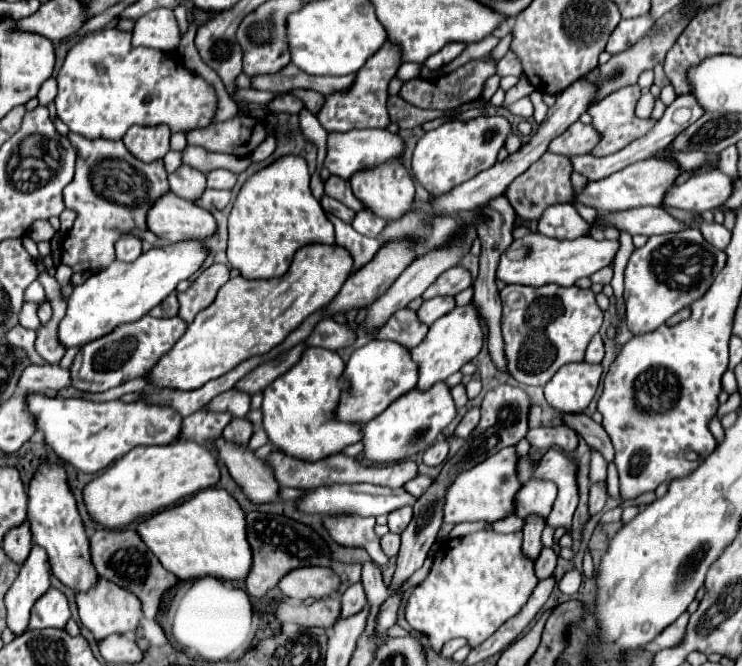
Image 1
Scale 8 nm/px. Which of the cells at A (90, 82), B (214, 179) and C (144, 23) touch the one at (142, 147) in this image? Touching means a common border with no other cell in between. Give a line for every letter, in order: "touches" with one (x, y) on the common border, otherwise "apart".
A: touches (147, 125)
B: apart
C: apart

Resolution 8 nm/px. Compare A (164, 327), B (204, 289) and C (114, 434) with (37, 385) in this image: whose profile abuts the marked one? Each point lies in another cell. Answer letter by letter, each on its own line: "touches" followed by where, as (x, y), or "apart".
A: touches (69, 377)
B: apart
C: touches (34, 392)

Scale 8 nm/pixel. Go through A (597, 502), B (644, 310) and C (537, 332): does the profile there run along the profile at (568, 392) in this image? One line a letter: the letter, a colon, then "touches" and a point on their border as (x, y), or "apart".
A: apart
B: apart
C: touches (559, 368)

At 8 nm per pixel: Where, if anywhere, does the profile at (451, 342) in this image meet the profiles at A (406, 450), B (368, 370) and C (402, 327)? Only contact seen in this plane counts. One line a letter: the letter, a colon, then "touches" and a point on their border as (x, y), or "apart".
A: touches (430, 387)
B: touches (416, 367)
C: touches (421, 340)

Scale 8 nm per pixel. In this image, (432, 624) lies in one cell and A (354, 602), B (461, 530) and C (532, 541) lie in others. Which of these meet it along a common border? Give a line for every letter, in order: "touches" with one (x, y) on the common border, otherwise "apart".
A: apart
B: touches (467, 534)
C: touches (522, 547)

